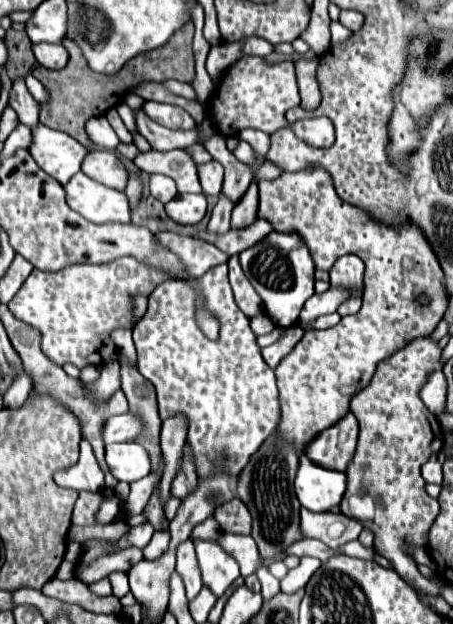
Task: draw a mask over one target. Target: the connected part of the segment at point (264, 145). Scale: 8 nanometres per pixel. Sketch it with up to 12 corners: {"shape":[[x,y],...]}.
{"shape":[[242,129],[238,139],[250,143],[262,159],[270,147],[270,135],[258,129]]}

